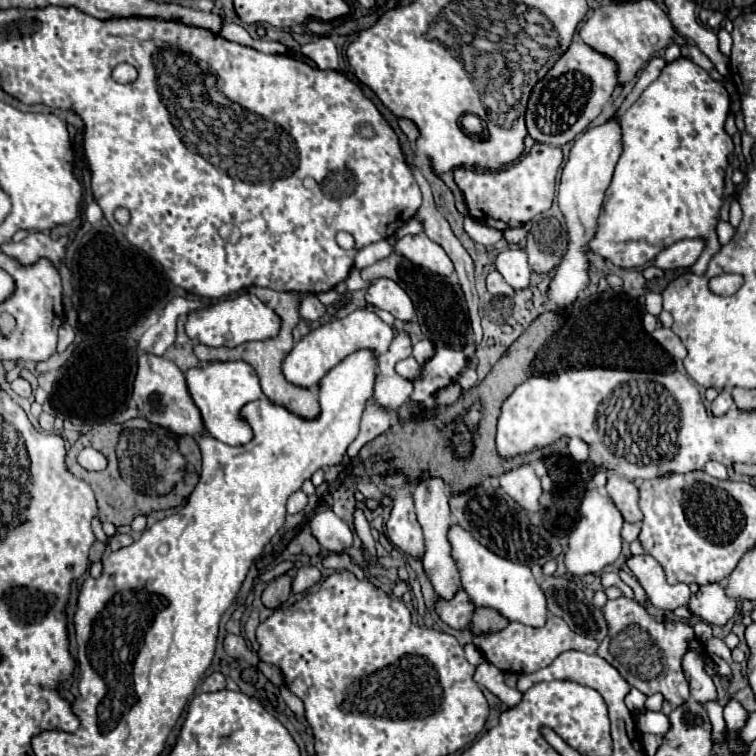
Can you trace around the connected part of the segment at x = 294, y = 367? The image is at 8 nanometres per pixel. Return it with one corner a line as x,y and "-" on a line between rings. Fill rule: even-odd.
356,309
350,315
346,315
344,319
336,319
332,323
322,325
314,333
306,335
300,343
296,343
282,365
282,373
284,373
286,381
292,385
298,385
298,387
304,387
310,391
318,391
322,377
332,367
336,367
342,359
346,359
350,353
356,353
360,349
370,349
374,353
374,357
378,359
380,355
384,355
388,351
392,339
394,339
392,327
386,325
376,313
372,313
368,309

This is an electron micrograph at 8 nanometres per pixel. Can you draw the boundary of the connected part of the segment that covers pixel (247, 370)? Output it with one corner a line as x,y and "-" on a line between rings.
228,361
228,363
206,363
202,367
194,367
186,373
186,383
194,403
198,405
204,425
208,433
232,447
246,445
254,439
254,431
248,421
242,417
242,407
250,401
262,399
262,389
258,383
256,371
244,361

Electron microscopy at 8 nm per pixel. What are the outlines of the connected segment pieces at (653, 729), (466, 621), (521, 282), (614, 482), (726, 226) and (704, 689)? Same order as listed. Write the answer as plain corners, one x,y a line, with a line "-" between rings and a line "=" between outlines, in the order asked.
640,711
638,715
640,715
638,729
642,733
652,733
652,735
660,735
662,737
670,729
670,721
668,721
668,717
662,711
658,711
658,713
654,713
654,711
=
458,593
450,605
442,605
442,601
436,603
436,611
444,623
448,623
454,629
466,629
470,625
470,617
474,613
474,607
466,601
466,593
=
518,247
502,251
496,259
496,269
516,291
526,289
530,283
530,265
526,261
526,253
=
616,473
608,475
606,493
614,501
616,509
622,513
626,523
642,521
642,511
638,507
638,489
626,477
618,477
=
719,220
716,226
716,233
720,244
726,245
734,236
736,229
727,221
=
694,651
686,653
686,657
684,657
684,675
686,675
686,681
690,685
690,697
694,701
698,701
700,705
706,705
708,701
716,701
718,699
714,681
712,681
712,677
706,675
704,665
696,657

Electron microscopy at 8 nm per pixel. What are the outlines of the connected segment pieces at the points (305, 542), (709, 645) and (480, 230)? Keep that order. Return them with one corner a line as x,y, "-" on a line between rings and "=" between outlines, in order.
304,529
304,531
288,545
288,551
294,553
294,555
304,553
304,555
314,557
314,555
320,555
320,543
316,541
316,537
314,537
308,529
=
712,637
710,641
706,641
704,643
704,649
706,649
706,653
708,655
718,655
718,657
722,657
724,661
732,661
732,657
730,657
730,649
724,645
724,641
722,639
716,639
716,637
=
464,217
464,231
466,235
474,241
474,243
480,243
480,245
494,245
502,239
502,231
498,229
490,229
486,225
478,225
474,219
470,217

